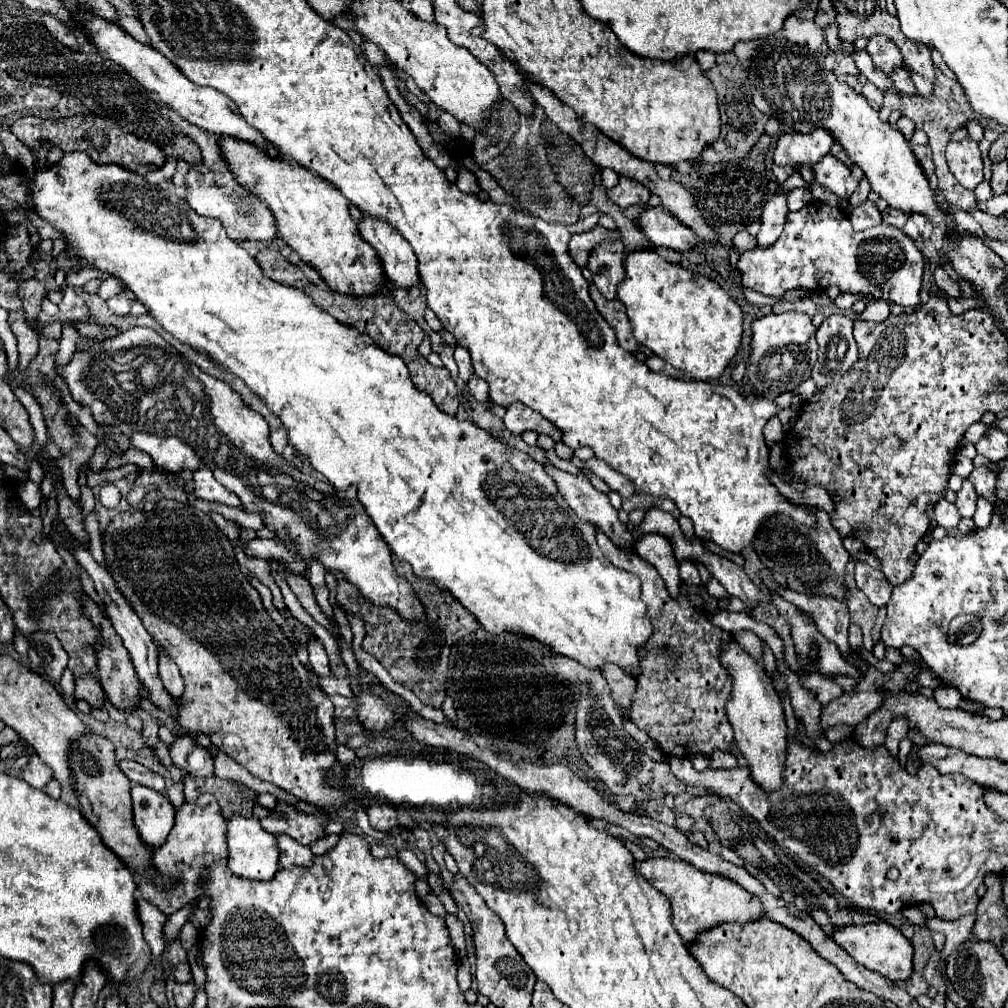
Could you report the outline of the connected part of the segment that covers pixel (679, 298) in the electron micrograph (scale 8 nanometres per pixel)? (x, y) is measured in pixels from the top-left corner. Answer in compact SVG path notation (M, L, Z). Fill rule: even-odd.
M637 250L625 258L625 280L619 284L617 298L627 308L635 338L691 380L719 380L741 348L743 310L739 304L717 282L707 276L693 274L679 264L661 260L653 250Z

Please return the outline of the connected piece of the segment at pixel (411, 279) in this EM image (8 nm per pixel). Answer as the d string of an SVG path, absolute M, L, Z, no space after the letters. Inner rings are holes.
M365 216L363 222L359 224L359 232L363 240L373 250L377 250L385 278L393 286L401 290L411 290L421 286L417 256L409 246L409 242L395 228Z

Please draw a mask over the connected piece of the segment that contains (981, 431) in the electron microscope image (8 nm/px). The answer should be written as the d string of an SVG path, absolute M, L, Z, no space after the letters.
M975 422L967 432L965 432L965 440L969 440L969 442L979 442L983 436L987 434L987 426L985 426L985 422Z

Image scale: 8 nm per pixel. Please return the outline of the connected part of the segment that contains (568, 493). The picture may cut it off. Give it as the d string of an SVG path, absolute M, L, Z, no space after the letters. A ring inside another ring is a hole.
M543 464L545 472L555 480L563 500L575 514L591 524L597 524L615 544L623 548L633 546L633 536L627 532L625 524L619 522L617 510L609 504L607 496L591 486L583 474L569 474L551 464Z

